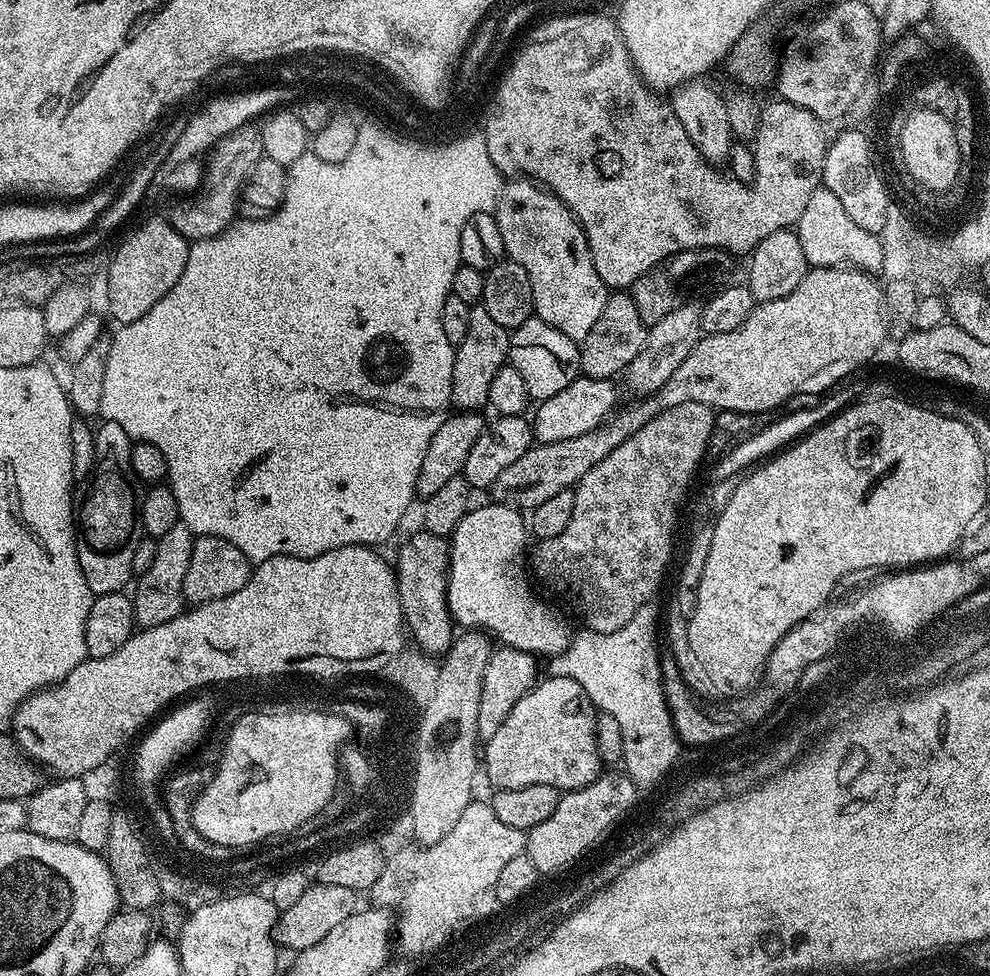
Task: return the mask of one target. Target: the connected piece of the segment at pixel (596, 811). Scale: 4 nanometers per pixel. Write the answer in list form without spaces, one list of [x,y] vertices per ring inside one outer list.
[[[623,770],[601,771],[594,782],[573,791],[575,796],[563,793],[554,814],[526,834],[526,854],[530,862],[534,862],[537,873],[543,874],[547,869],[564,864],[565,860],[572,860],[581,848],[599,836],[604,827],[620,823],[617,816],[627,817],[638,795],[636,783]]]

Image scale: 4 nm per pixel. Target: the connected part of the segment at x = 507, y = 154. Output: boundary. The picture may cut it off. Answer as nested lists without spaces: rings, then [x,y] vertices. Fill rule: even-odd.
[[[577,17],[571,20],[558,20],[553,24],[538,26],[535,34],[524,42],[515,53],[512,65],[504,72],[496,93],[490,96],[489,118],[487,119],[487,135],[492,156],[495,156],[497,167],[505,177],[527,178],[535,180],[537,184],[553,192],[558,199],[567,206],[578,218],[582,230],[586,234],[586,242],[590,246],[590,254],[594,268],[598,270],[598,278],[610,290],[628,290],[636,283],[636,279],[646,274],[654,265],[662,263],[668,257],[685,252],[691,248],[721,248],[723,252],[737,254],[744,252],[751,254],[762,238],[783,228],[791,229],[802,218],[802,210],[810,203],[810,194],[822,187],[824,178],[824,159],[828,153],[829,137],[824,137],[825,125],[810,110],[802,110],[802,106],[794,106],[794,102],[773,98],[769,104],[762,107],[762,118],[754,137],[754,151],[756,155],[756,176],[751,184],[738,181],[727,171],[711,164],[690,142],[686,134],[686,126],[678,122],[671,103],[663,95],[657,94],[644,83],[631,53],[624,41],[620,29],[612,28],[606,20],[596,17]]]

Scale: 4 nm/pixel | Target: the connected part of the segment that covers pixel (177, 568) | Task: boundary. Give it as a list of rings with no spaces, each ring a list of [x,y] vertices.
[[[182,523],[176,524],[168,533],[155,537],[154,562],[150,562],[145,572],[139,573],[135,581],[136,592],[131,593],[134,618],[140,628],[162,626],[162,622],[170,622],[170,618],[185,611],[182,582],[186,582],[186,566],[190,566],[193,539],[192,532]]]

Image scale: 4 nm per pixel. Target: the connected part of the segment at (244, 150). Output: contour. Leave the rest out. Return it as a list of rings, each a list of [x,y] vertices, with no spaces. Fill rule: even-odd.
[[[255,123],[226,134],[226,138],[218,141],[212,151],[207,153],[203,161],[204,177],[201,180],[199,178],[198,187],[191,194],[185,195],[185,200],[180,200],[173,206],[170,223],[174,230],[178,230],[178,234],[182,234],[185,240],[195,242],[214,238],[229,228],[237,219],[236,207],[241,207],[244,183],[263,156],[262,134]]]

